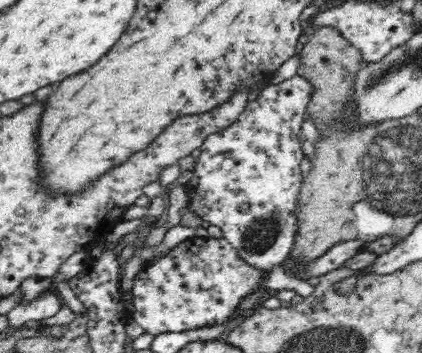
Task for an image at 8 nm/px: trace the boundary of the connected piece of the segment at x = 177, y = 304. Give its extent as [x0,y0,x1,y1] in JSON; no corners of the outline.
[132,237,314,336]

